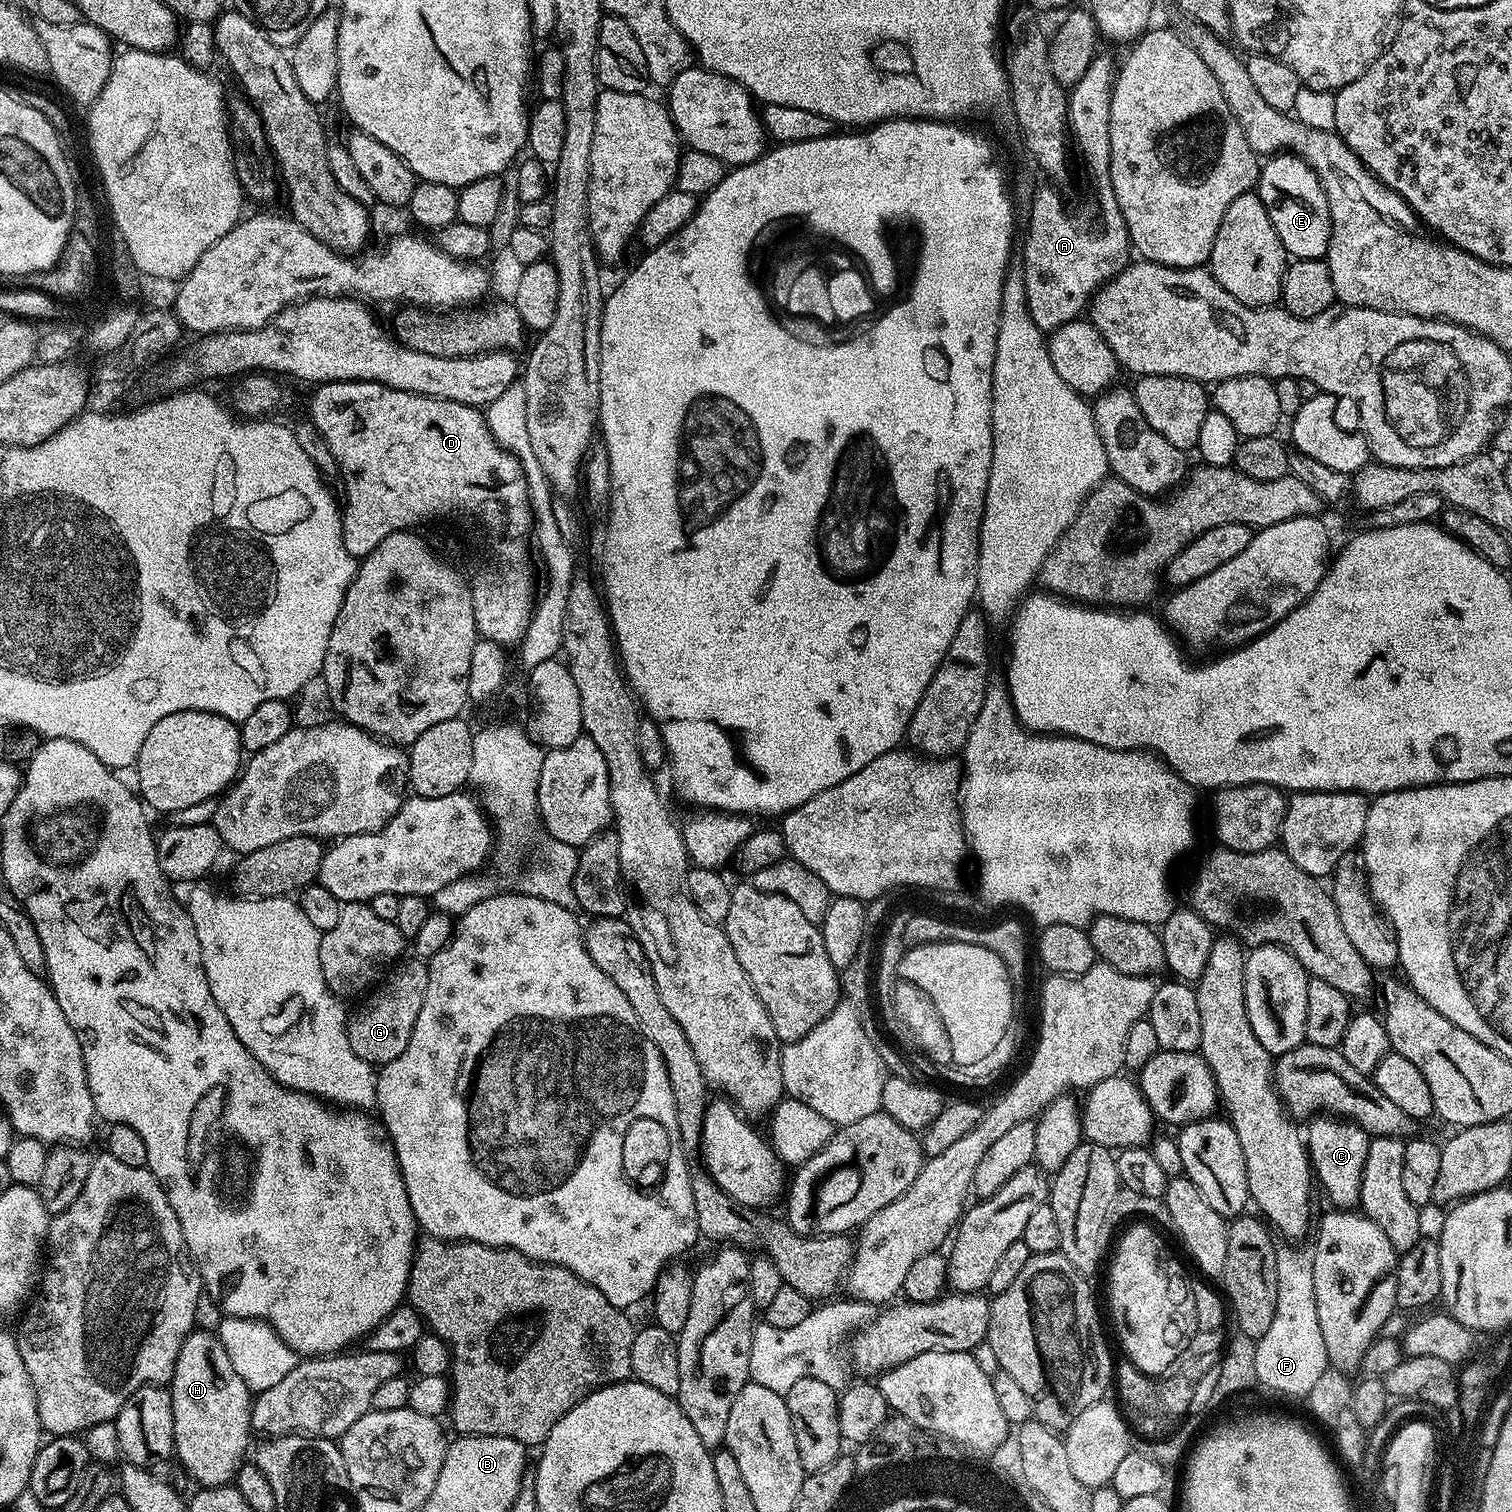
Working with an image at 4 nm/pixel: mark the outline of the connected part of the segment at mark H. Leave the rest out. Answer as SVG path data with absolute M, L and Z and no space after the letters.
M194 1330L186 1338L186 1342L182 1342L182 1350L176 1359L174 1366L174 1374L170 1381L170 1391L172 1393L172 1413L174 1414L174 1442L176 1447L174 1449L175 1459L180 1459L180 1464L197 1480L197 1485L206 1488L218 1488L227 1485L229 1481L235 1477L236 1471L240 1469L240 1465L245 1463L248 1452L248 1436L252 1432L252 1402L254 1399L253 1393L249 1392L246 1382L242 1382L242 1378L238 1378L238 1370L234 1370L234 1366L230 1366L230 1358L226 1354L226 1350L220 1344L219 1335L208 1332L200 1332L201 1330Z

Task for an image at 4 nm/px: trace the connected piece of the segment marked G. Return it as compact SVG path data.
M405 959L399 966L393 967L383 981L384 988L377 987L363 1001L365 1004L356 1013L351 1013L348 1022L350 1050L354 1050L354 1054L358 1054L362 1062L373 1066L394 1062L394 1058L398 1058L398 1054L406 1050L406 1042L410 1042L410 1034L414 1034L414 1022L418 1022L422 1001L426 998L428 965L423 959L411 959Z

